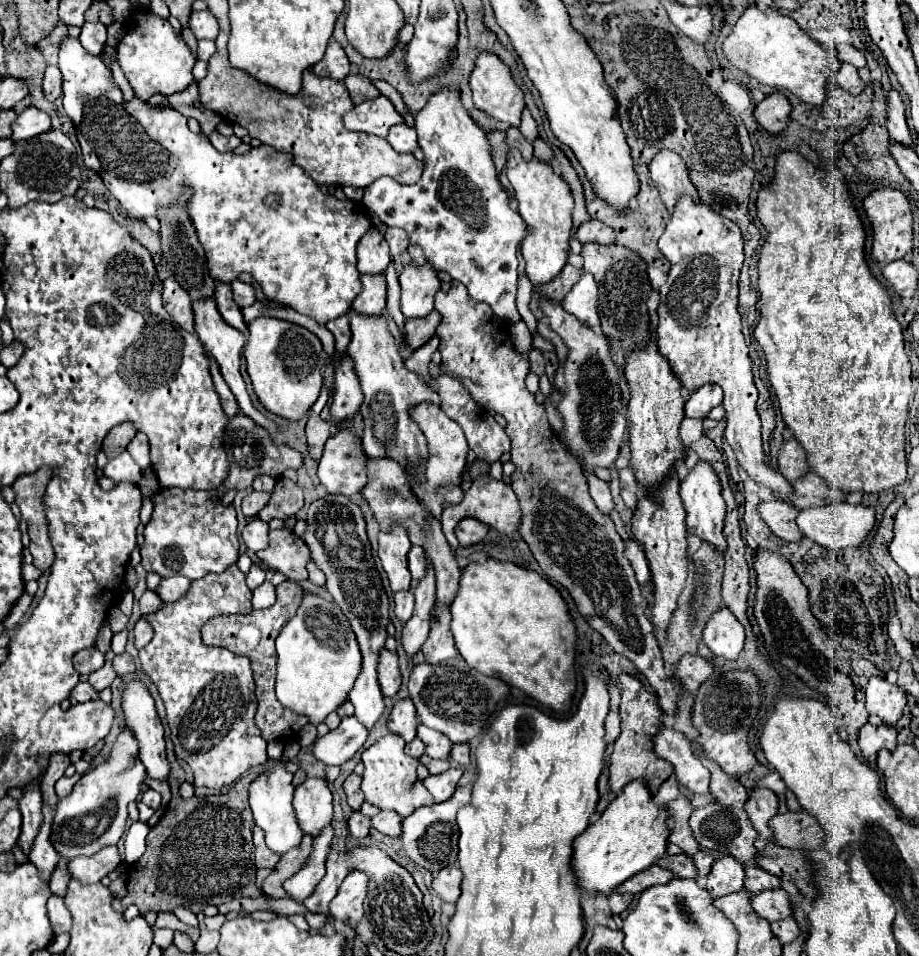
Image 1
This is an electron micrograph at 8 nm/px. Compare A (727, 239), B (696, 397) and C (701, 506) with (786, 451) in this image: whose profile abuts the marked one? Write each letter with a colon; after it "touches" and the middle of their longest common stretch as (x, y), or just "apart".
A: touches (783, 476)
B: apart
C: apart

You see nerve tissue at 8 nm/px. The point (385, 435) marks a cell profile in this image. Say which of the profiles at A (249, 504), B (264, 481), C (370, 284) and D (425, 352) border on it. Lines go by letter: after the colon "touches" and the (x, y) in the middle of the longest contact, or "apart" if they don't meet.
A: apart
B: apart
C: touches (367, 315)
D: touches (411, 370)

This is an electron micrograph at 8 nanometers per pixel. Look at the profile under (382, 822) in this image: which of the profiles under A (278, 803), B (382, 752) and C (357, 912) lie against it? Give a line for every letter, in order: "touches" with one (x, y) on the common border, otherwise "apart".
A: apart
B: touches (393, 811)
C: apart

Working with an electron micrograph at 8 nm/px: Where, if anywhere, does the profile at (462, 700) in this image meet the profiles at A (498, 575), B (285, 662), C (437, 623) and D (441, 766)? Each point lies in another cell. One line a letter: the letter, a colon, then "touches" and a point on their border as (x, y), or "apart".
A: touches (484, 673)
B: apart
C: touches (442, 661)
D: apart

